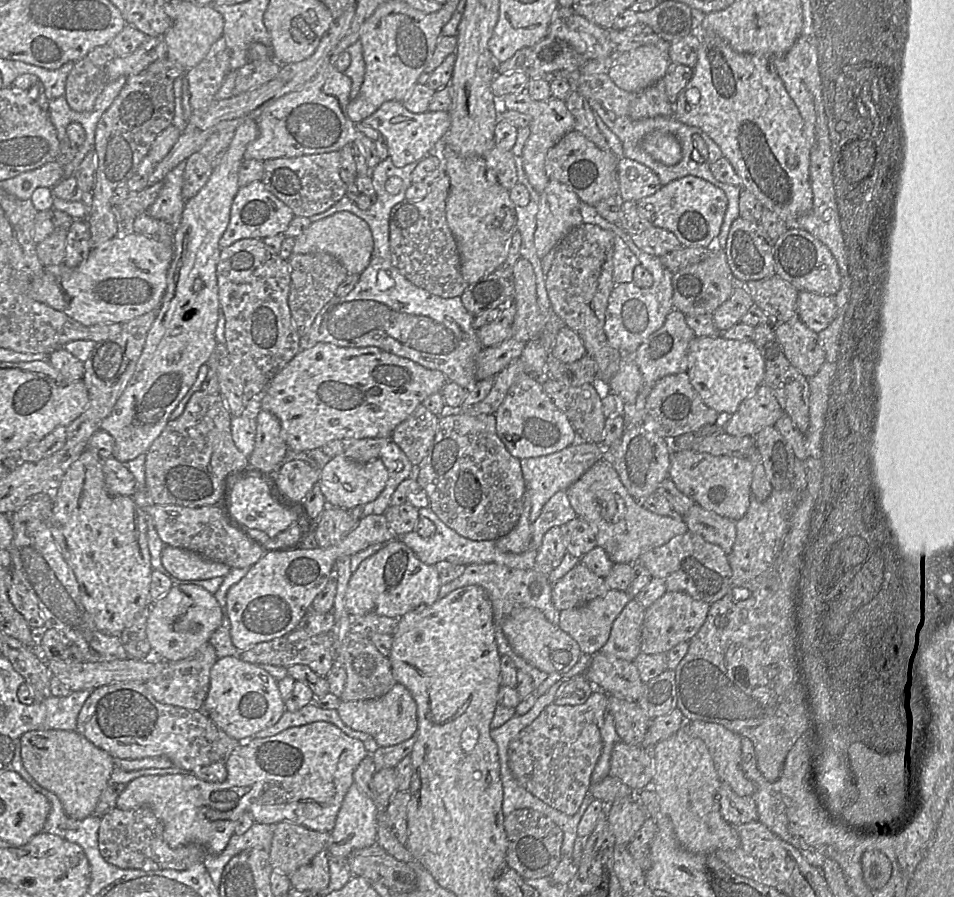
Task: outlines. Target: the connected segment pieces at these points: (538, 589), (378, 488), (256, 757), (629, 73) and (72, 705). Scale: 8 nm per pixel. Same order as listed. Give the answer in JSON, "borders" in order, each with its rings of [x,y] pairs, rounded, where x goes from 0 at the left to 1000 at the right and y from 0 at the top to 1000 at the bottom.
{"borders":[[[[594,616],[587,630],[582,633],[574,642],[568,641],[560,634],[545,635],[519,628],[491,630],[482,643],[474,647],[471,650],[462,652],[460,667],[466,666],[469,662],[478,657],[487,653],[499,652],[507,657],[515,671],[518,691],[518,705],[519,697],[526,700],[527,693],[538,680],[549,677],[564,679],[579,696],[584,697],[587,682],[583,680],[578,669],[579,652],[587,647],[607,627],[608,623]]],[[[350,508],[335,523],[332,543],[344,564],[372,566],[392,559],[404,545],[407,525],[398,512],[377,516],[361,508]]],[[[328,805],[312,810],[305,810],[298,815],[279,823],[264,823],[257,827],[252,827],[249,833],[234,849],[238,858],[238,867],[234,872],[219,872],[211,870],[198,863],[174,863],[174,864],[153,864],[137,870],[125,885],[122,899],[128,903],[137,903],[147,900],[157,901],[166,911],[171,921],[171,933],[173,939],[180,945],[195,941],[208,941],[219,952],[231,952],[238,944],[240,936],[246,930],[248,914],[258,905],[261,905],[267,918],[290,919],[292,916],[304,916],[318,921],[328,926],[347,928],[352,915],[353,906],[357,900],[361,887],[370,873],[370,863],[375,852],[387,842],[381,828],[370,822],[366,822],[351,808],[345,805]]],[[[692,45],[688,49],[648,59],[636,82],[649,98],[660,103],[671,103],[696,87],[703,70],[702,51],[702,47]]],[[[99,768],[79,770],[67,777],[52,775],[46,778],[48,800],[45,804],[44,814],[80,815],[82,796],[96,769]]]]}

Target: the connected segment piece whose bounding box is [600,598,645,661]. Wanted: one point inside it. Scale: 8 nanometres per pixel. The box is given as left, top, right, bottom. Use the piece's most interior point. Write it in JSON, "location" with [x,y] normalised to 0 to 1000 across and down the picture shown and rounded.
{"location":[654,716]}

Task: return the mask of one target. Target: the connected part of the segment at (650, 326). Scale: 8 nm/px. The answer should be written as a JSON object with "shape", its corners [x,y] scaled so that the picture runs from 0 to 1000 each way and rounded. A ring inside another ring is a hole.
{"shape":[[[614,226],[608,229],[608,236],[612,249],[618,249],[630,253],[631,255],[643,259],[651,264],[660,279],[669,288],[671,295],[680,302],[684,309],[684,317],[679,321],[672,321],[665,314],[648,315],[644,319],[637,333],[637,340],[634,349],[633,369],[638,384],[651,394],[666,395],[669,388],[680,378],[680,376],[692,367],[697,360],[699,351],[708,344],[704,337],[705,304],[698,299],[692,288],[681,284],[672,278],[669,278],[664,268],[655,256],[644,249],[632,243],[625,234]]]}

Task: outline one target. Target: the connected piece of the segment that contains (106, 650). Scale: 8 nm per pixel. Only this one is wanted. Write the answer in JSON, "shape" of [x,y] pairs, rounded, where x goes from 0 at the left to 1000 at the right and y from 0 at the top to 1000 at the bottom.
{"shape":[[[42,581],[23,583],[22,585],[17,585],[14,592],[15,600],[10,608],[10,613],[14,625],[13,640],[15,650],[23,651],[24,656],[29,660],[32,670],[40,676],[42,683],[48,692],[46,700],[58,701],[66,706],[71,713],[81,720],[88,732],[88,738],[106,738],[134,734],[135,731],[127,719],[125,711],[104,703],[87,677],[84,670],[81,645],[63,616],[55,599],[50,583],[43,583]]]}

